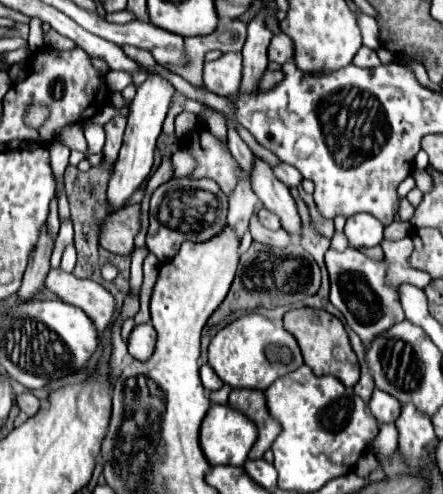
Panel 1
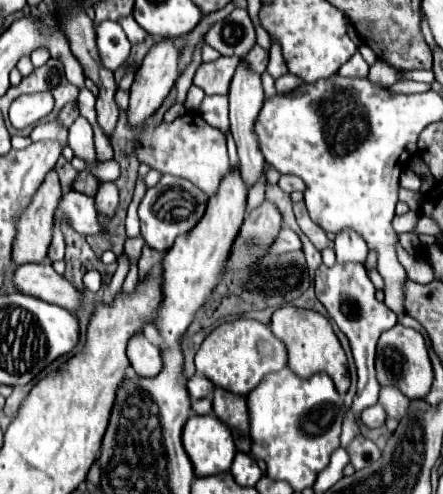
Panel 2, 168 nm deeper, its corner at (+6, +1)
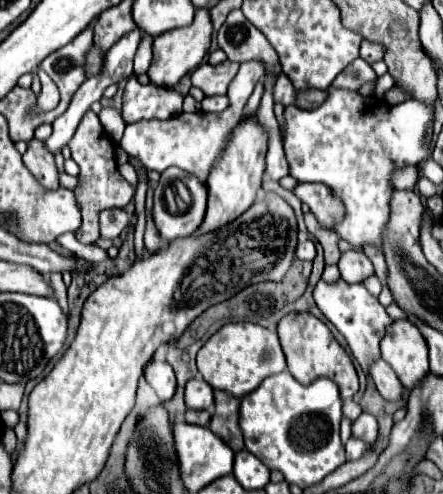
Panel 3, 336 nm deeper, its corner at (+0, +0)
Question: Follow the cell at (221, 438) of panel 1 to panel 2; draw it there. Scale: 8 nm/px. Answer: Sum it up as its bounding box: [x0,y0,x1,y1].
[181,415,235,477]

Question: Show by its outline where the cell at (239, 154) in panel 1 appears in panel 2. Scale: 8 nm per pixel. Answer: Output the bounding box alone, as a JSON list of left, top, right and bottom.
[199,95,229,131]

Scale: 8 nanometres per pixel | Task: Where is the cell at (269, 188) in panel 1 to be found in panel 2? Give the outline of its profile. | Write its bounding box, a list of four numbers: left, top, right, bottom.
[229,67,265,187]

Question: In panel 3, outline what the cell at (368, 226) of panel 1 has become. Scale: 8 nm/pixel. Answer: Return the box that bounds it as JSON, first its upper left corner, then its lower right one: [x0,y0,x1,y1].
[339,250,373,284]

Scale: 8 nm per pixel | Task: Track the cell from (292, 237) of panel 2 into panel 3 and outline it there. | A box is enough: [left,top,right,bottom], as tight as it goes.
[295,238,315,260]

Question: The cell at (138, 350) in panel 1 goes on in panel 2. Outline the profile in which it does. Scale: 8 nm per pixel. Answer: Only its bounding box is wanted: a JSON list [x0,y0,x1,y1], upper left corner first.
[127,335,163,377]

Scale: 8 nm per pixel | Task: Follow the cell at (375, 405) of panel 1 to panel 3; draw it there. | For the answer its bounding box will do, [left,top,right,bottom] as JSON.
[353,412,379,442]

